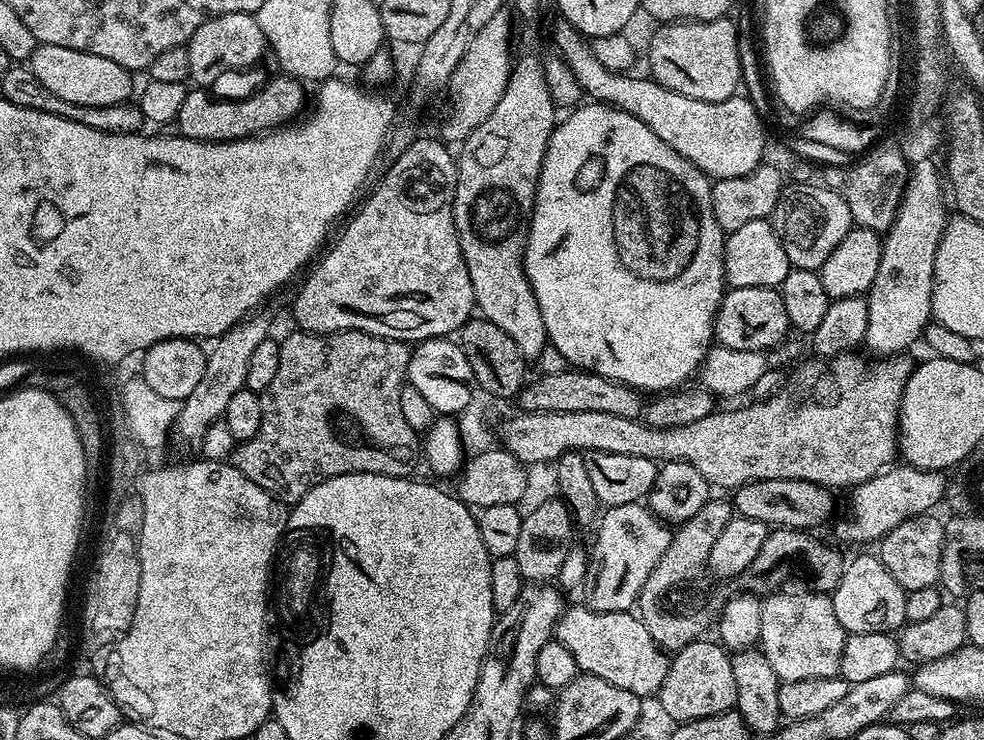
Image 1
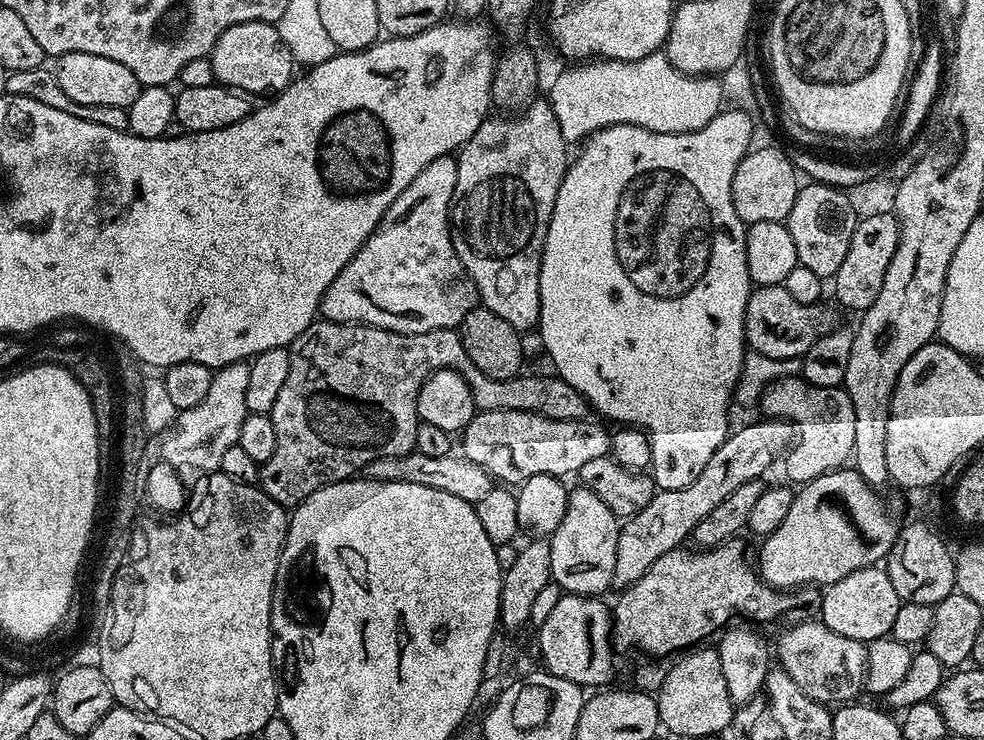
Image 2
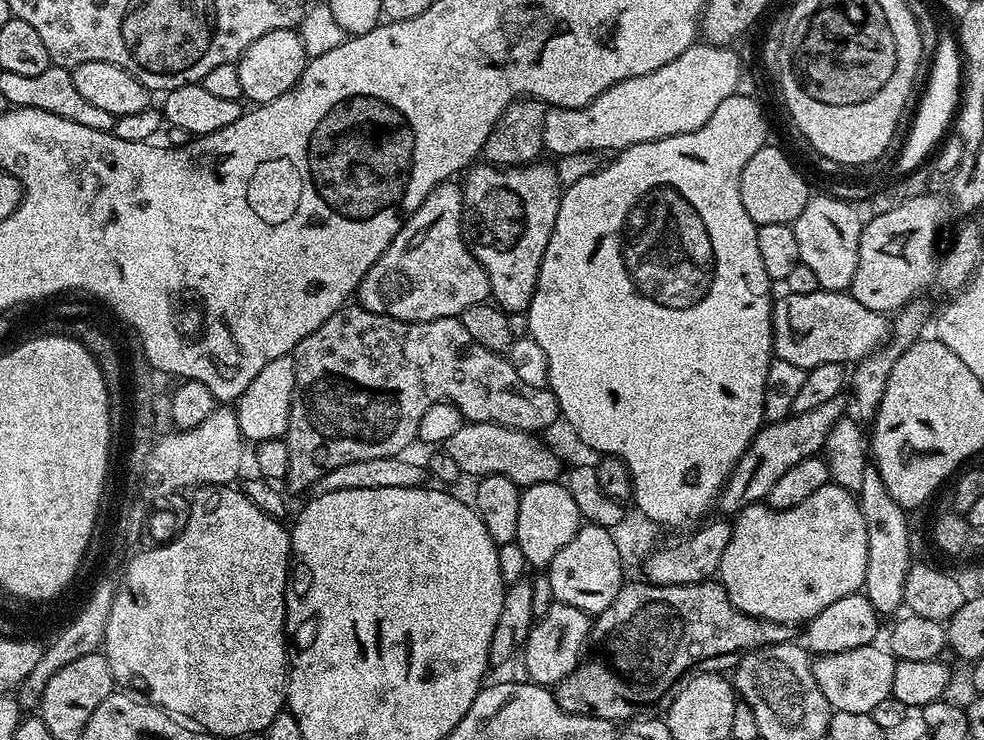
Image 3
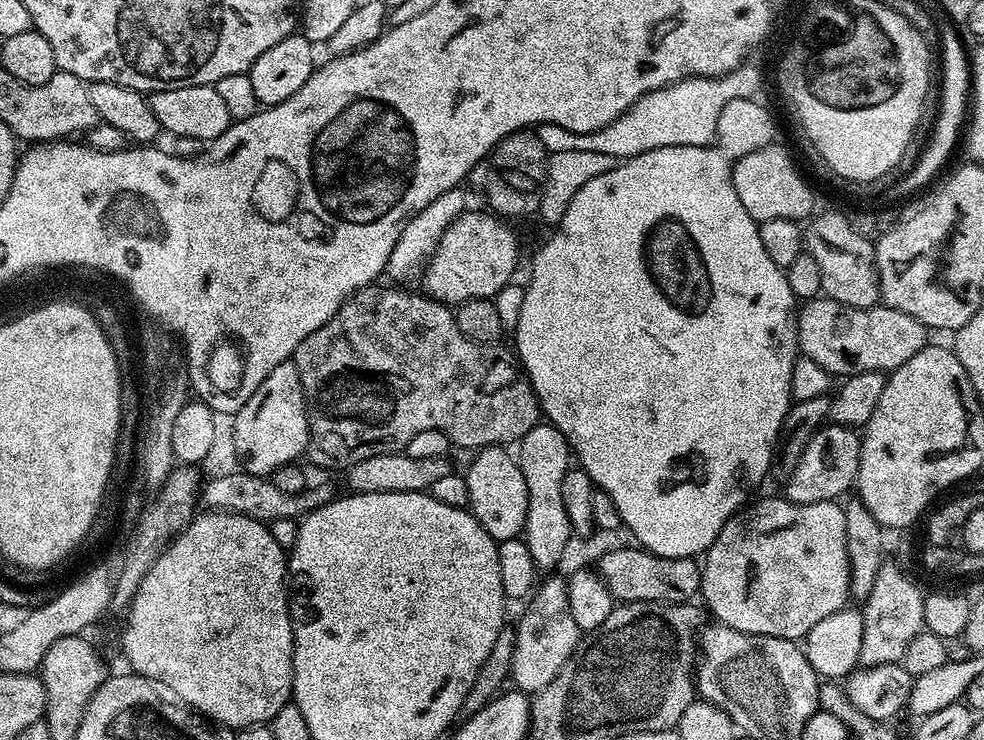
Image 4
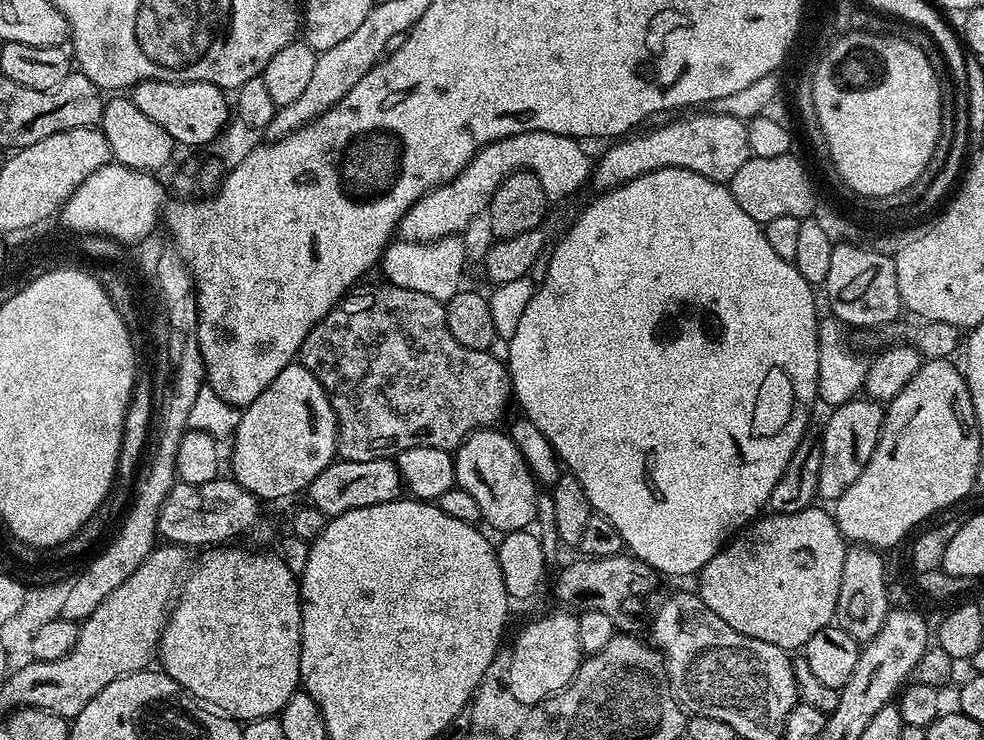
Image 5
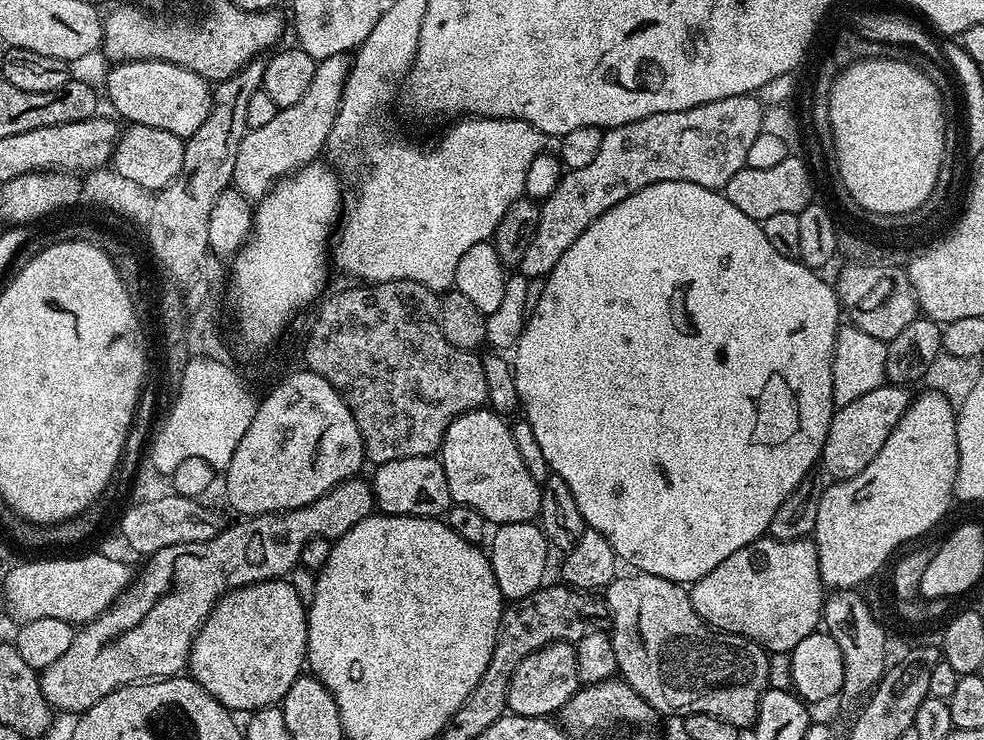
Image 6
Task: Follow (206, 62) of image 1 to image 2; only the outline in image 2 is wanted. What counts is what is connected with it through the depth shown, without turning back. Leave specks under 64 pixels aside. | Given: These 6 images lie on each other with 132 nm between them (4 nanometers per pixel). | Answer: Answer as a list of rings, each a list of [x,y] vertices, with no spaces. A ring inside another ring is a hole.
[[[266,20],[238,22],[238,26],[226,29],[220,35],[220,41],[213,46],[210,59],[217,84],[253,97],[263,92],[282,92],[294,79],[294,61],[290,50],[286,42],[282,42],[279,27]]]

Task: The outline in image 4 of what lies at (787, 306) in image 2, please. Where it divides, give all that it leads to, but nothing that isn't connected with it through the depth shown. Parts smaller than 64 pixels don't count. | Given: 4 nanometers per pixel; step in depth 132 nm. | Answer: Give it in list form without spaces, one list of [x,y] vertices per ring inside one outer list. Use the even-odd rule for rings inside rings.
[[[817,298],[807,301],[798,312],[798,342],[800,352],[806,358],[814,358],[822,370],[833,377],[847,378],[863,372],[893,372],[902,362],[910,362],[918,350],[922,350],[930,340],[929,329],[925,328],[918,318],[910,318],[910,314],[902,314],[902,310],[894,310],[877,306],[874,308],[855,308],[839,304],[836,300]]]

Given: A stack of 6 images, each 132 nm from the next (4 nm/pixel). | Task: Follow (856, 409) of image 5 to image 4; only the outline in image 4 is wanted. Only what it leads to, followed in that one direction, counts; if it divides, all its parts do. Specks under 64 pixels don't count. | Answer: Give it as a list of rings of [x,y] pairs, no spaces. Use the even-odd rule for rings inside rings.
[[[828,422],[821,426],[810,438],[806,450],[802,450],[802,458],[798,458],[798,466],[794,466],[790,478],[783,481],[783,499],[795,504],[809,504],[839,501],[843,492],[851,493],[858,474],[860,437],[861,433],[857,429],[846,424]]]

